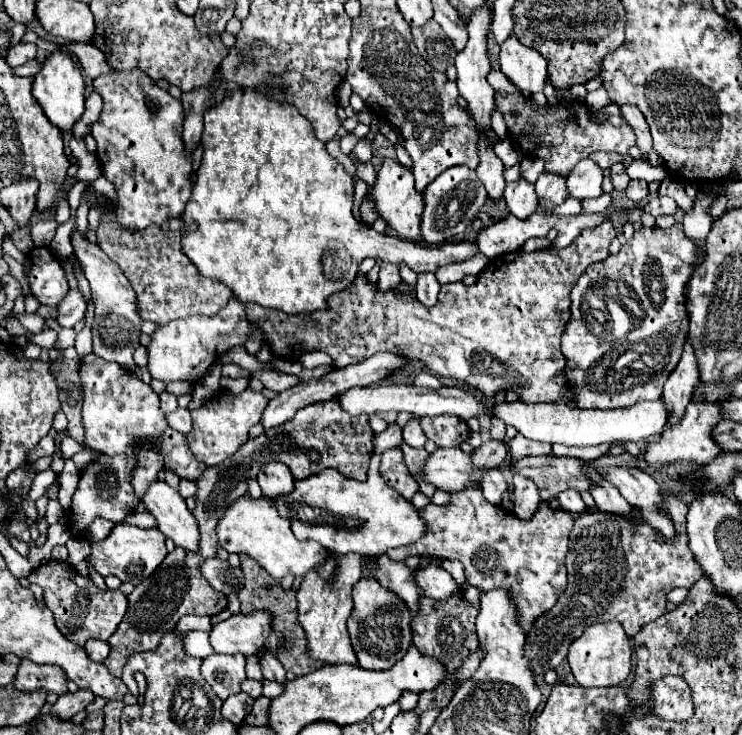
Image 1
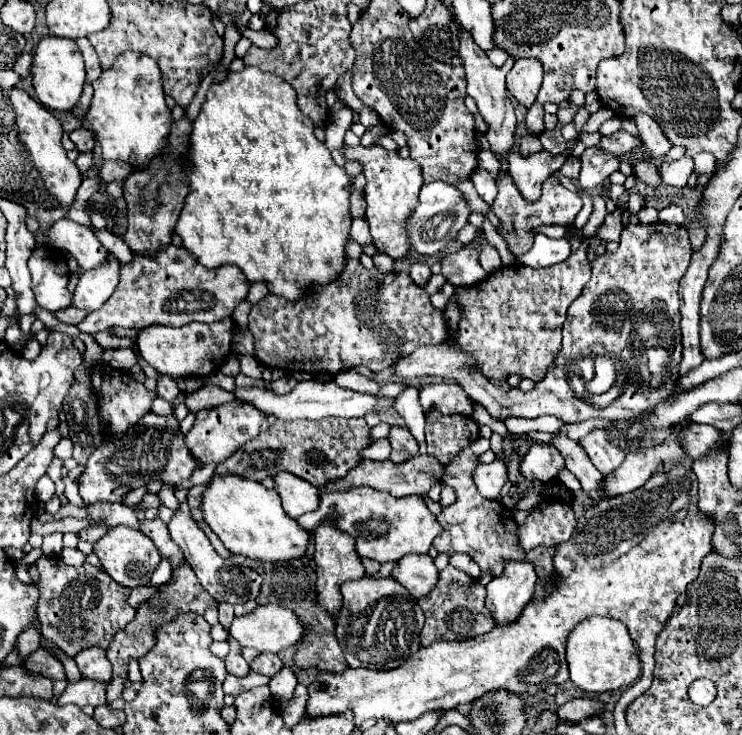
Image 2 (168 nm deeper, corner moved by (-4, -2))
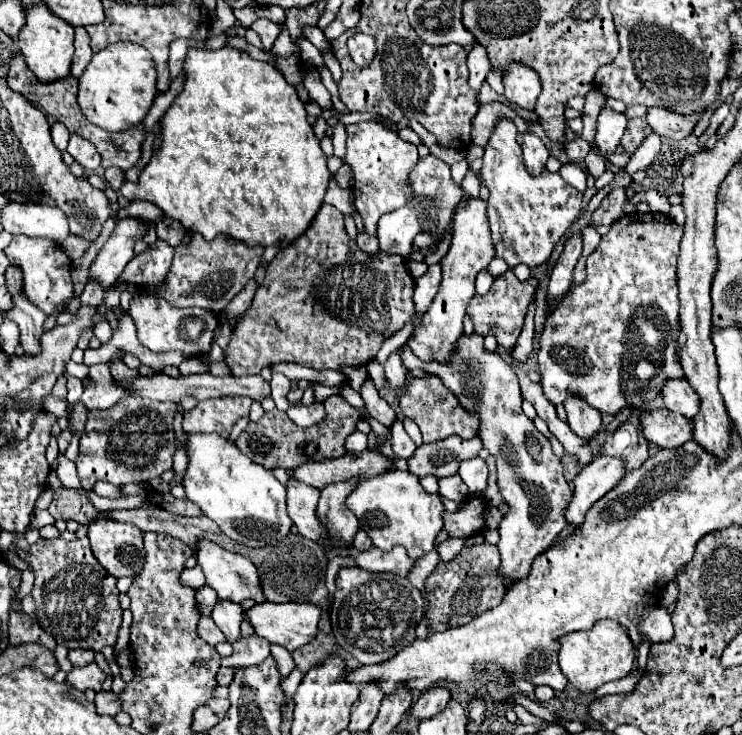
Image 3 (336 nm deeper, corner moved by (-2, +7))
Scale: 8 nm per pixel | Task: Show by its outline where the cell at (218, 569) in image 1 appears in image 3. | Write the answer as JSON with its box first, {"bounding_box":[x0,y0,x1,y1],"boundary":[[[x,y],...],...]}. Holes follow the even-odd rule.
{"bounding_box":[197,538,265,602],"boundary":[[[197,538],[197,566],[201,566],[207,586],[211,586],[219,598],[231,600],[231,602],[241,602],[245,598],[253,598],[255,602],[265,602],[265,596],[263,596],[261,584],[259,584],[259,572],[249,558],[227,552],[207,538]]]}

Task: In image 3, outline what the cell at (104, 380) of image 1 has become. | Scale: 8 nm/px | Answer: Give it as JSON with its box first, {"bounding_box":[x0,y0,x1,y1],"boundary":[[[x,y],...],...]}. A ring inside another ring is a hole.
{"bounding_box":[95,482,123,498],"boundary":[[[97,482],[95,492],[97,492],[97,496],[105,496],[105,498],[121,498],[123,496],[119,486],[113,486],[113,484],[107,484],[107,482]]]}

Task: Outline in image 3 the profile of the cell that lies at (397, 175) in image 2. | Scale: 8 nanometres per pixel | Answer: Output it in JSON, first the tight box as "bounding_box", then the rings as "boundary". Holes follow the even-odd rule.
{"bounding_box":[345,122,417,236],"boundary":[[[359,122],[347,126],[345,162],[355,174],[353,206],[361,214],[365,232],[369,236],[377,236],[377,222],[383,214],[401,208],[413,196],[409,176],[417,166],[417,160],[417,146],[401,140],[397,132],[383,128],[379,122]]]}

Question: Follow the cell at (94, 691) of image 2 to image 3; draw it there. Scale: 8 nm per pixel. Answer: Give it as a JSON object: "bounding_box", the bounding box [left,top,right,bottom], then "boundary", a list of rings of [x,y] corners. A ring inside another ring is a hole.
{"bounding_box":[67,662,105,692],"boundary":[[[91,662],[89,666],[83,666],[83,668],[73,668],[69,674],[67,674],[67,684],[85,692],[85,690],[95,690],[99,692],[101,690],[101,684],[105,680],[105,674],[99,670],[99,666],[95,662]]]}

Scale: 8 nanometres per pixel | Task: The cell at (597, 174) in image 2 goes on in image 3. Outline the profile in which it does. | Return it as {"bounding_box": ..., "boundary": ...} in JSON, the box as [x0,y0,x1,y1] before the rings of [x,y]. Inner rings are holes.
{"bounding_box":[593,110,627,158],"boundary":[[[601,110],[599,118],[597,118],[597,132],[595,132],[595,140],[593,140],[593,148],[599,152],[601,158],[607,158],[609,154],[613,154],[621,142],[621,136],[625,132],[627,126],[627,118],[619,112],[613,110]]]}

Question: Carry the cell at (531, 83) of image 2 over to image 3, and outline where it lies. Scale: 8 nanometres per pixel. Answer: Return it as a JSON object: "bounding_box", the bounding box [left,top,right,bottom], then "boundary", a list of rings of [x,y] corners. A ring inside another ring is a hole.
{"bounding_box":[503,62,541,110],"boundary":[[[511,62],[503,74],[505,96],[527,110],[533,110],[537,96],[541,92],[539,74],[523,62]]]}

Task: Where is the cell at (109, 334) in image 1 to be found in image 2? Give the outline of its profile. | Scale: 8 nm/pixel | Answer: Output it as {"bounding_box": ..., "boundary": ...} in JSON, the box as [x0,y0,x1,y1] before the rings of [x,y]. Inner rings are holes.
{"bounding_box":[45,219,107,269],"boundary":[[[71,219],[55,221],[47,229],[45,237],[47,237],[49,245],[53,245],[61,251],[69,251],[79,261],[81,269],[97,267],[107,259],[107,249],[99,243],[99,239],[93,235],[93,231]]]}

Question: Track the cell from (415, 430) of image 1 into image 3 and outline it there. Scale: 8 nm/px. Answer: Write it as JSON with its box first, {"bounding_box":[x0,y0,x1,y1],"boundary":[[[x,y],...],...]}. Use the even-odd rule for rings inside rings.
{"bounding_box":[385,352,409,390],"boundary":[[[393,352],[393,354],[387,358],[387,362],[385,362],[385,376],[387,376],[391,388],[395,388],[395,390],[397,390],[397,388],[405,388],[409,370],[403,366],[403,362],[401,362],[401,358],[399,358],[397,352]]]}

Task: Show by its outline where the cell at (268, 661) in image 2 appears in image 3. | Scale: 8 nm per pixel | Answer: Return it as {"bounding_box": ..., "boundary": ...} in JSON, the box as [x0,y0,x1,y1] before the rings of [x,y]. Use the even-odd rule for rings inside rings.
{"bounding_box":[221,636,269,666],"boundary":[[[249,636],[249,638],[239,638],[237,644],[233,644],[233,654],[229,658],[221,659],[221,666],[257,666],[269,656],[269,642],[259,636]]]}

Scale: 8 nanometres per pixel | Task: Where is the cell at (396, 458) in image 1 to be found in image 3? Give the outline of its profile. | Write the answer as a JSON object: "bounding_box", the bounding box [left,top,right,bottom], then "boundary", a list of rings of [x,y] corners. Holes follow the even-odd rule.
{"bounding_box":[391,420,417,460],"boundary":[[[397,420],[397,426],[391,428],[391,434],[393,434],[393,452],[395,452],[395,456],[405,458],[405,460],[411,458],[417,446],[415,446],[415,442],[407,436],[407,432],[403,430],[401,420]]]}

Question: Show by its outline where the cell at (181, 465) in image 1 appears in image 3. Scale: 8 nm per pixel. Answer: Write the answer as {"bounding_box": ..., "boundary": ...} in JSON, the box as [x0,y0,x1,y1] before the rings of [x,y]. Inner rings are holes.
{"bounding_box":[75,398,175,490],"boundary":[[[125,398],[113,408],[93,410],[87,418],[87,430],[79,442],[79,458],[75,462],[83,490],[93,490],[95,482],[105,480],[115,486],[129,482],[145,482],[173,468],[175,402],[157,402],[149,398]]]}

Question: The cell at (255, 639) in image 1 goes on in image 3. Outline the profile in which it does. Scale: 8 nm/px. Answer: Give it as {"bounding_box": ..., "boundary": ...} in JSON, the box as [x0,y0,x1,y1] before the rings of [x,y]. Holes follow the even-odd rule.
{"bounding_box":[245,602,321,652],"boundary":[[[261,602],[261,604],[255,604],[253,608],[245,610],[245,620],[251,622],[257,636],[267,638],[271,644],[281,644],[289,652],[293,652],[295,648],[299,648],[315,638],[319,616],[321,616],[321,608],[313,606],[311,602],[283,602],[283,604]]]}

